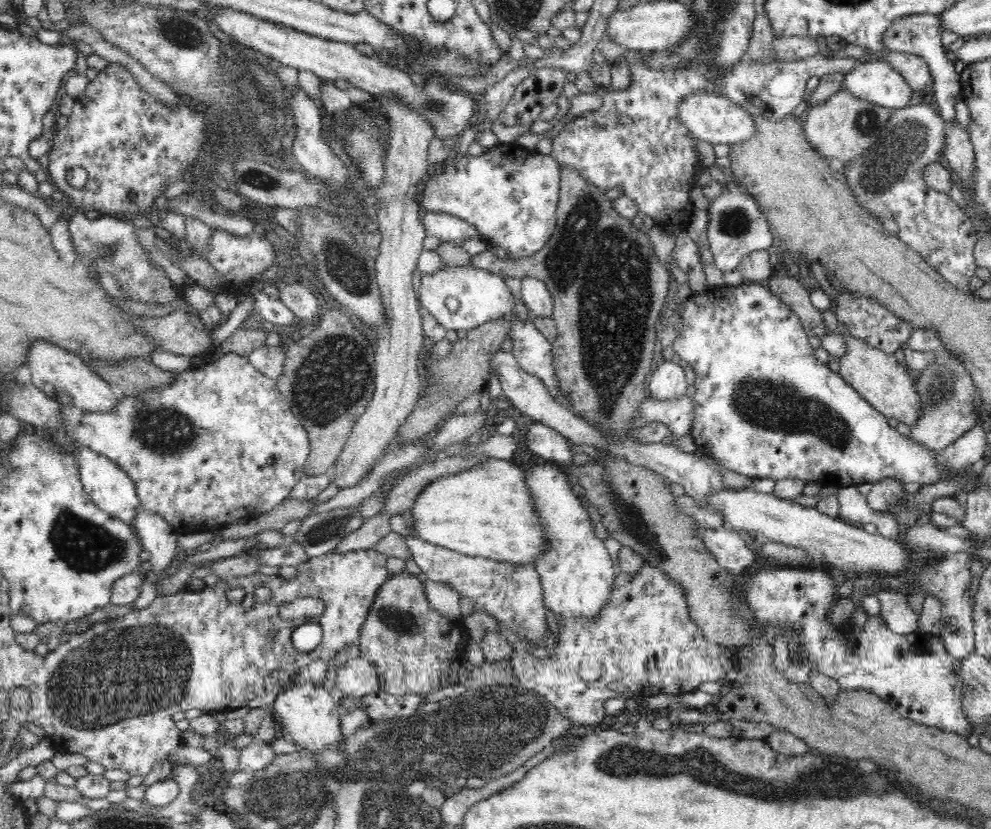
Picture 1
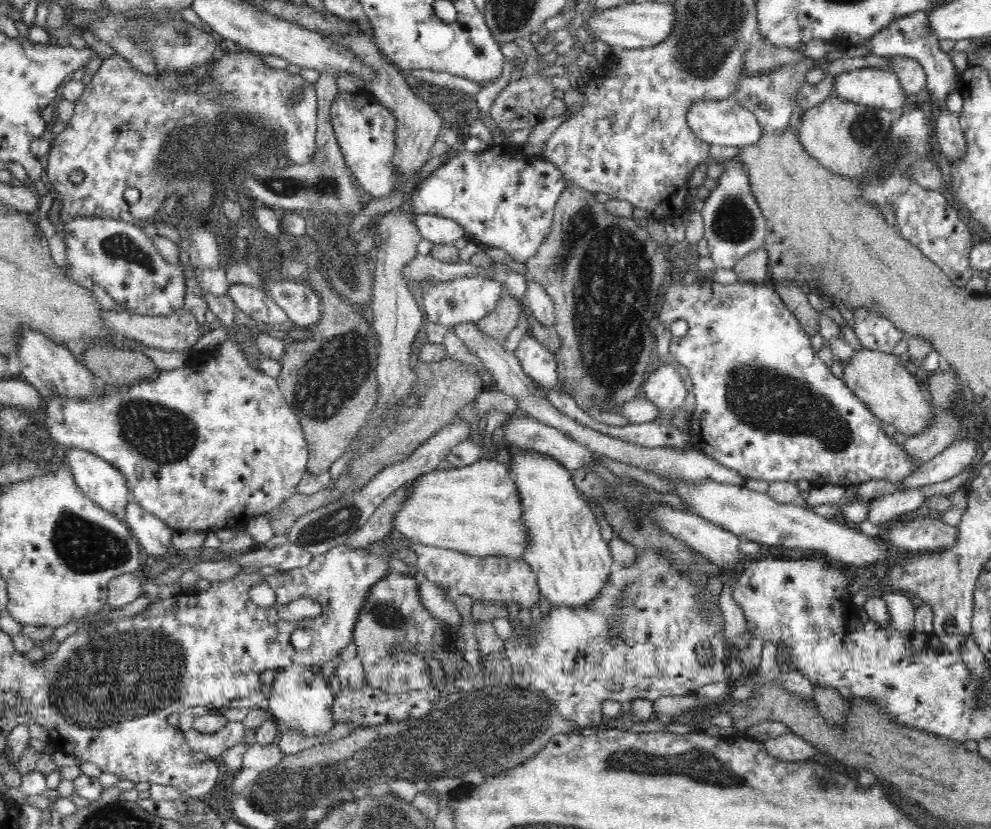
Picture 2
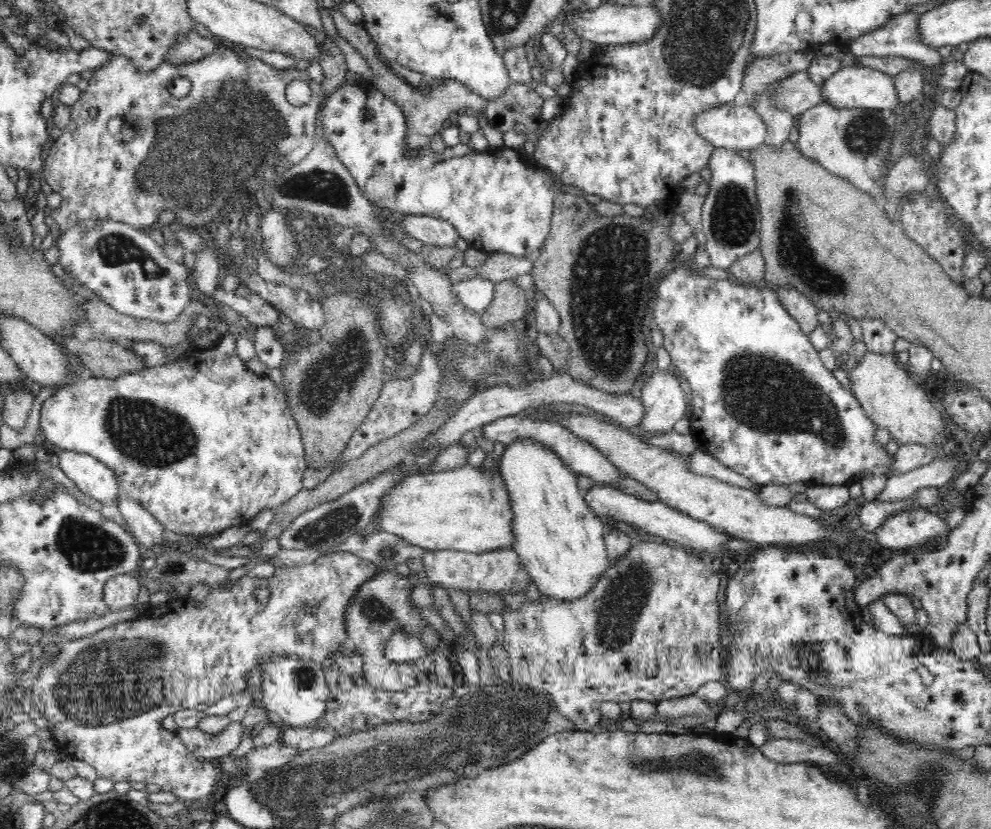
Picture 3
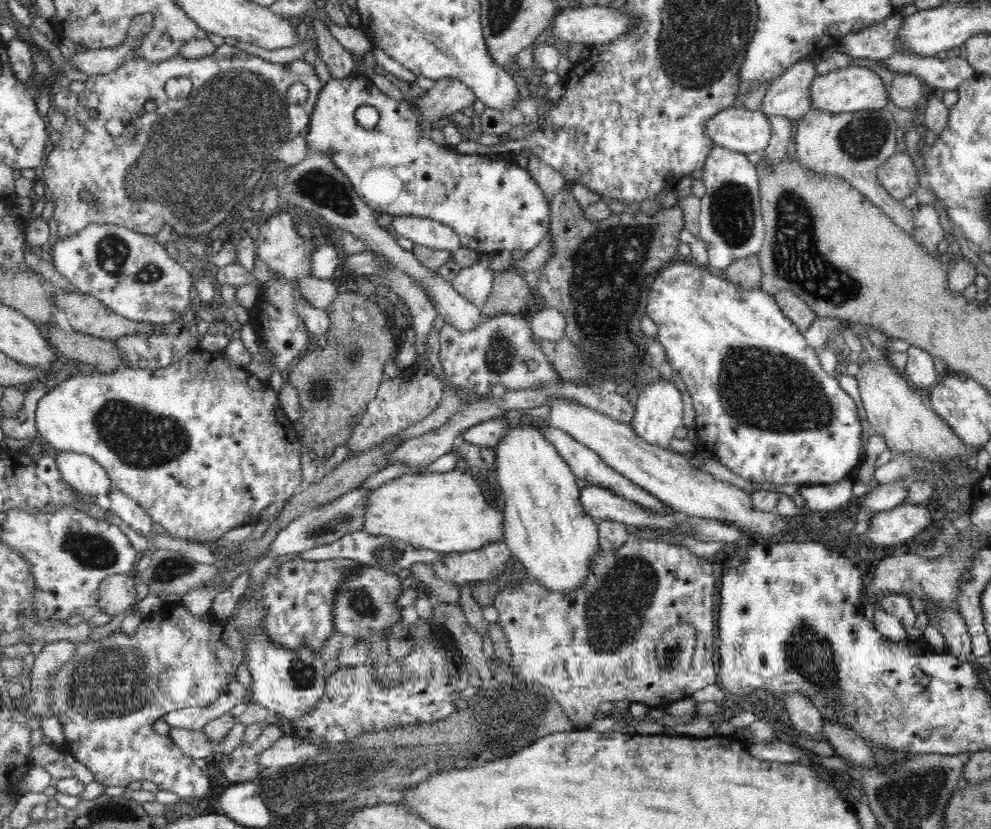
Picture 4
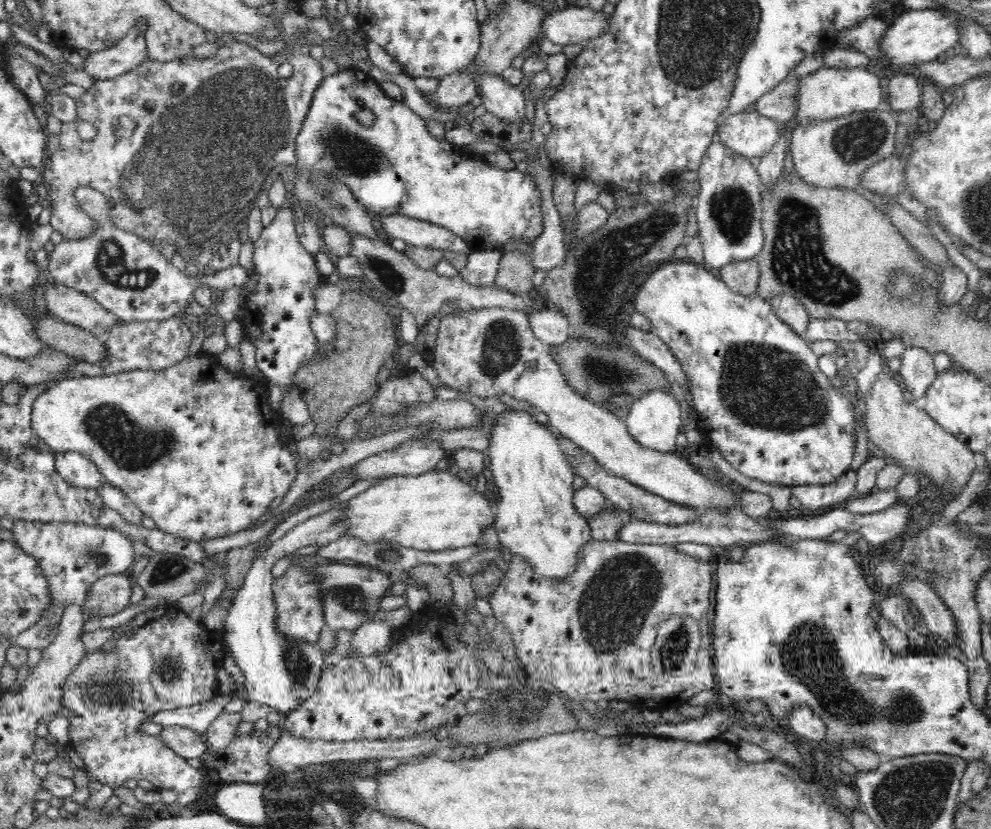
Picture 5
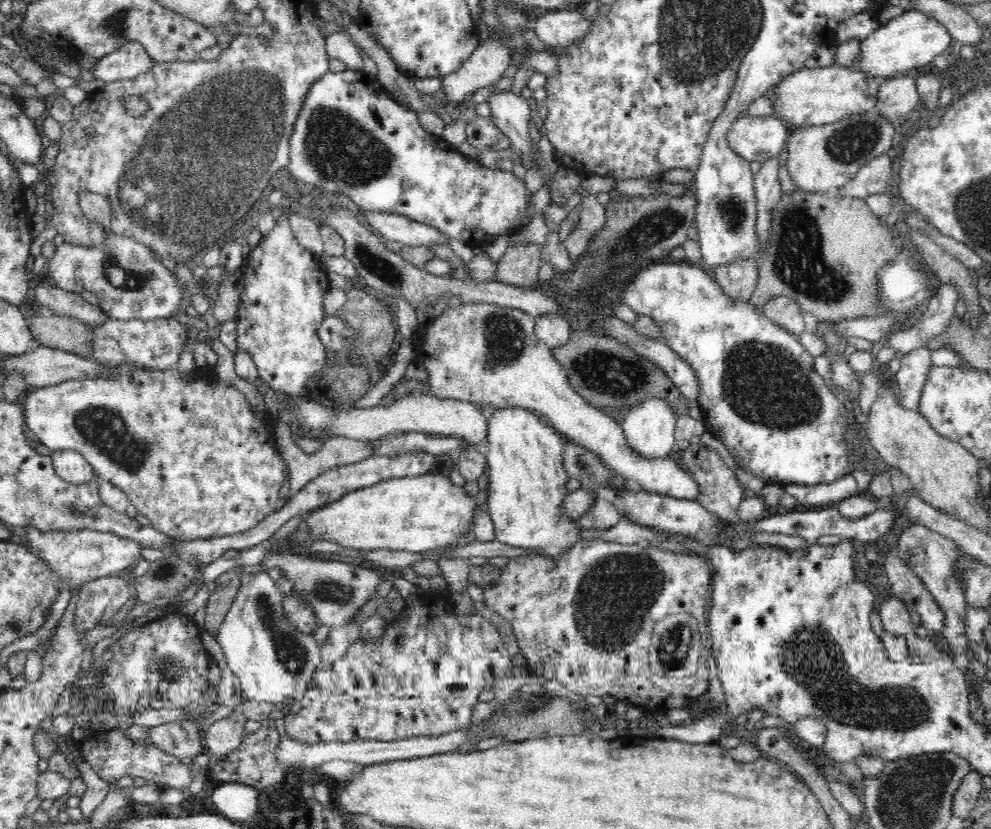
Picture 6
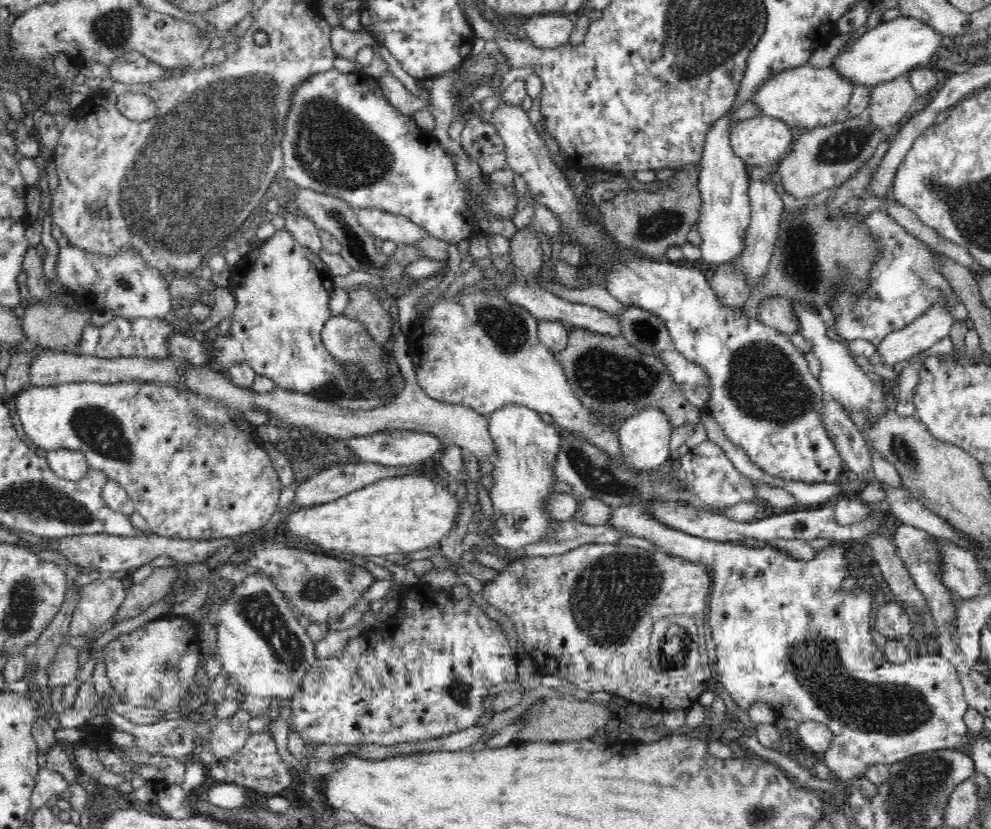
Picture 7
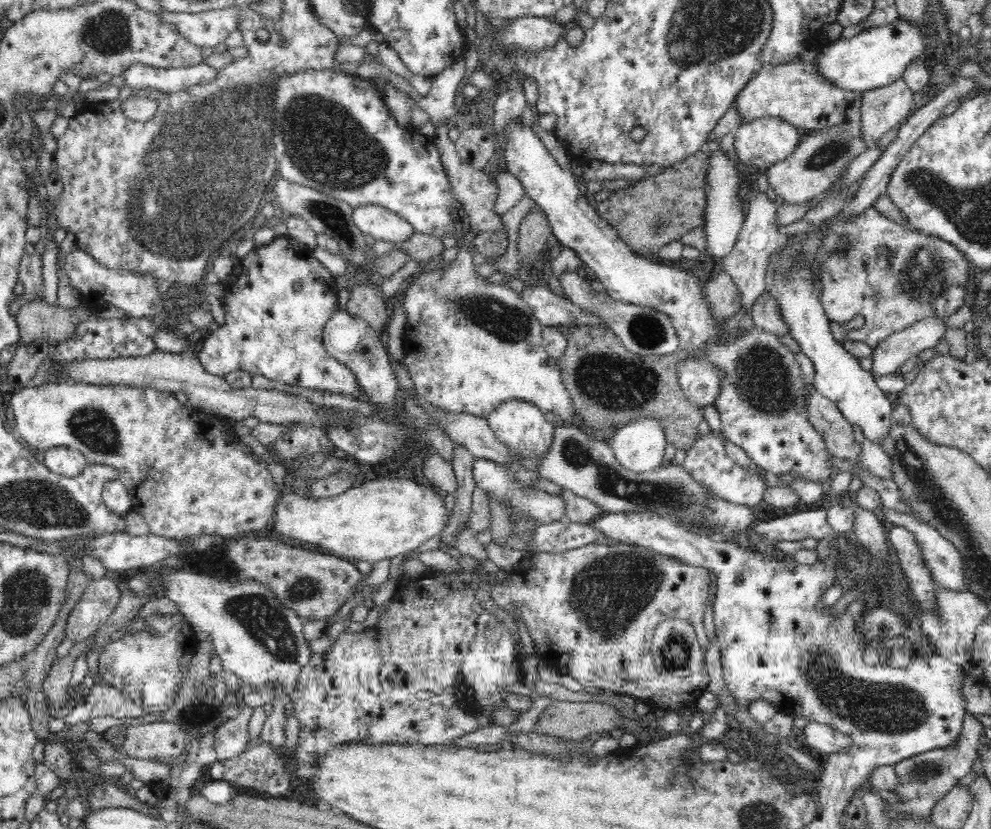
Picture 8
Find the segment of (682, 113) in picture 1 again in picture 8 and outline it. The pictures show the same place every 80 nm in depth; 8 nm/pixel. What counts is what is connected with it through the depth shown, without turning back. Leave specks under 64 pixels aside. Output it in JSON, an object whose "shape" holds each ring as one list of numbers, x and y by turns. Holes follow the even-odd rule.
{"shape":[[777,117,754,118,743,123,736,131,735,153,737,160,743,167,760,172,784,160,794,152,796,145,801,140,801,130,791,126,790,123]]}

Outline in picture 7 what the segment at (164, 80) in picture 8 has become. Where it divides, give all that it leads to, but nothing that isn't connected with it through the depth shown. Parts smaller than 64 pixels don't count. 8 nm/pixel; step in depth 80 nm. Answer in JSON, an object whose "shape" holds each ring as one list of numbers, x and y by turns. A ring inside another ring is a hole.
{"shape":[[132,50,116,58,108,64,108,76,114,82,141,83,148,82,169,73,169,69,162,68,151,62,144,54]]}

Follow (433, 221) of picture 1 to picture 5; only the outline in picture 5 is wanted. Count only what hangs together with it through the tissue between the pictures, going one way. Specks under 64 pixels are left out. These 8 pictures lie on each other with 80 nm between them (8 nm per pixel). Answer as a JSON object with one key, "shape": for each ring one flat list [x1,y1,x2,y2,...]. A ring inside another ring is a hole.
{"shape":[[398,214,375,216,377,225,390,239,400,238,407,245,432,247,433,249,468,253,472,250,452,231,424,219]]}

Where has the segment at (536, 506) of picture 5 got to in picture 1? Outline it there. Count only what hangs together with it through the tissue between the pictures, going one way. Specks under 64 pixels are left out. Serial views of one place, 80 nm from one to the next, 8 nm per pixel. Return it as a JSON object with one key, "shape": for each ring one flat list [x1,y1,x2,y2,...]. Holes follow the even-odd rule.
{"shape":[[532,461,526,470,529,472,531,490,537,498,540,517,547,524,545,530,553,544,534,564,542,581,545,608,556,616,558,622,566,618,585,618,587,622,592,622,603,614,611,600,618,569,606,546,596,536,595,527,570,476,551,462,543,464]]}

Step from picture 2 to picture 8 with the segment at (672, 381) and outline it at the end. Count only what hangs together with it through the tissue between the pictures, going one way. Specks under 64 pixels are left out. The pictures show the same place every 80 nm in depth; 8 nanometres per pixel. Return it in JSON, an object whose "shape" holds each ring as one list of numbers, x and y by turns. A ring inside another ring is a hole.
{"shape":[[648,415,616,428,610,445,616,459,637,474,665,465,666,431,658,417]]}

